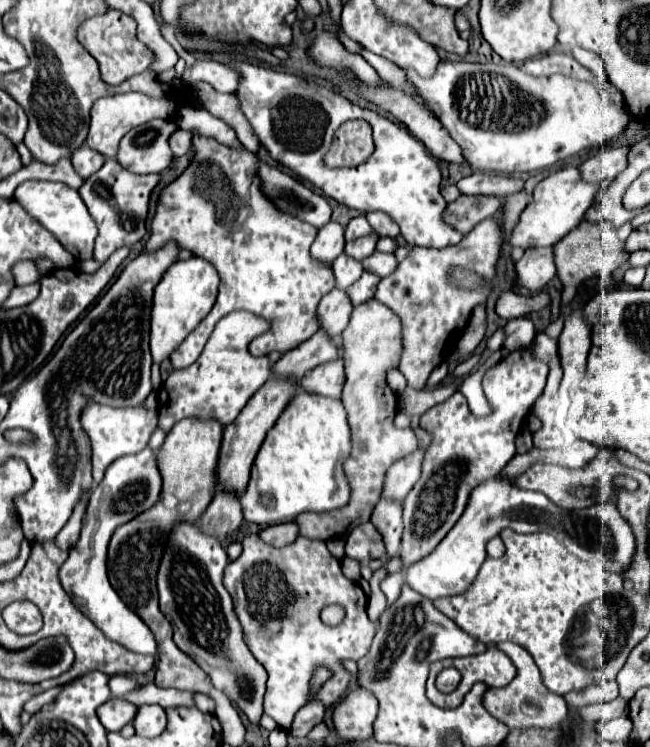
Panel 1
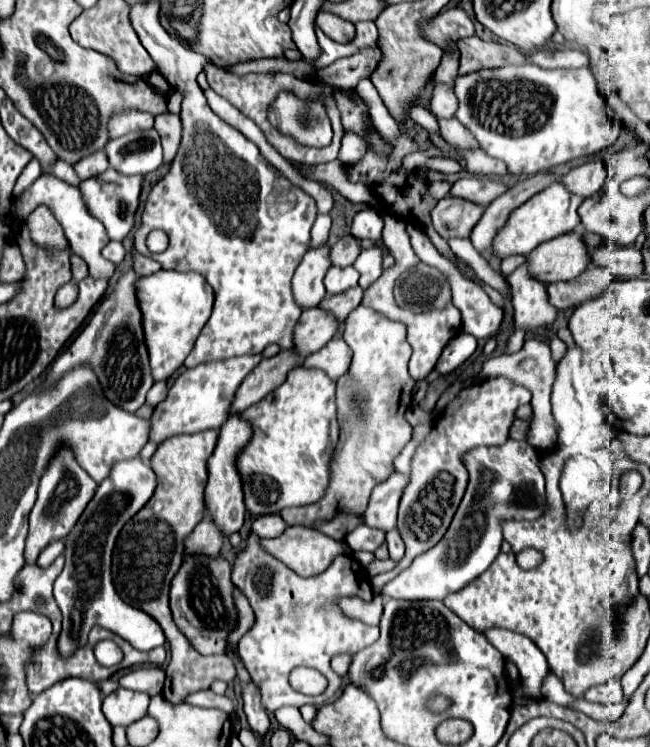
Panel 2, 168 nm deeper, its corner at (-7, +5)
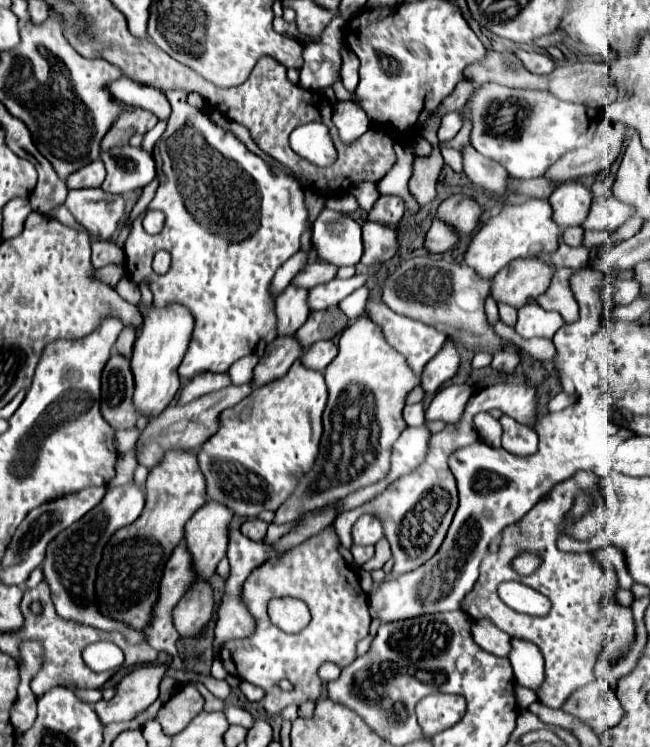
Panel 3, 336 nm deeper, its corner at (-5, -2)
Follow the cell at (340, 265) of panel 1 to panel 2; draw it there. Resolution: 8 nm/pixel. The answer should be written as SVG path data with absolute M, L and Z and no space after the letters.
M333 266L325 276L325 288L329 296L345 292L347 288L353 288L357 286L357 282L359 282L359 272L353 266L347 266L347 268Z

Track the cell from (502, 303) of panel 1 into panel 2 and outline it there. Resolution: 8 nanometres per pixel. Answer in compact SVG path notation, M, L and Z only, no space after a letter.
M591 264L591 268L587 268L587 272L575 280L547 285L549 302L559 310L579 306L585 300L599 296L613 280L615 278L607 268Z

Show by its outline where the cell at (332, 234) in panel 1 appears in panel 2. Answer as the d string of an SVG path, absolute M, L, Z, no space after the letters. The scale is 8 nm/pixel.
M325 242L317 248L311 248L295 276L293 276L293 292L295 292L295 300L299 300L299 304L303 304L303 308L311 308L311 304L319 304L325 298L325 284L323 278L327 274L327 270L331 268L331 246Z

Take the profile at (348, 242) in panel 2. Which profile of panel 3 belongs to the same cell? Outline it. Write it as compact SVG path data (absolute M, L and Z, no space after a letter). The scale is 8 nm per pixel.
M315 261L315 263L307 263L307 265L293 277L291 285L303 287L303 289L311 289L311 287L315 287L315 285L321 285L321 283L331 281L335 275L337 275L337 267L333 267L331 263Z

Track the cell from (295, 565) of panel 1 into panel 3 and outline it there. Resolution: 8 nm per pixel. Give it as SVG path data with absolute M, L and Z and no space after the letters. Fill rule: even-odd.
M327 527L301 545L295 545L279 559L265 561L253 569L243 583L241 601L255 619L255 631L251 637L223 643L219 657L229 673L235 673L241 681L249 681L267 691L261 705L269 713L281 713L289 703L301 705L307 699L317 699L323 691L317 667L325 661L333 661L339 667L353 663L357 641L369 633L371 617L367 611L367 595L359 585L357 573L349 569L339 553L339 537L333 527ZM275 595L289 595L307 603L311 621L297 635L283 633L271 623L267 603L269 597ZM279 679L289 679L295 685L295 691L281 693L275 687Z

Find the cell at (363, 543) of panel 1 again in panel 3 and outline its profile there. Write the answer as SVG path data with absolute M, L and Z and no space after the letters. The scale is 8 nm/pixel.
M351 547L351 555L353 555L353 561L361 567L365 561L369 561L373 557L373 547Z

